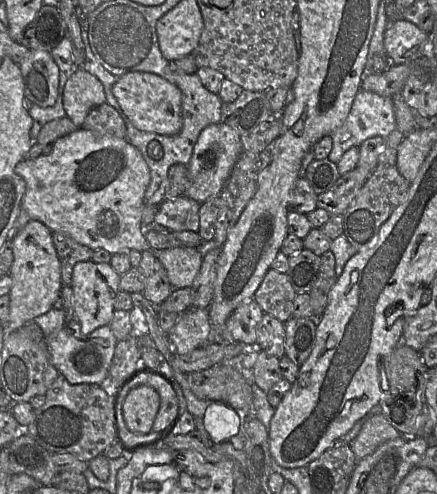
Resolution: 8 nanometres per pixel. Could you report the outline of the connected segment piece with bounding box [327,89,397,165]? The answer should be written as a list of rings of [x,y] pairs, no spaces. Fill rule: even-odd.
[[[361,89],[344,123],[330,134],[333,147],[327,159],[337,165],[348,149],[374,136],[386,138],[395,129],[391,98]]]

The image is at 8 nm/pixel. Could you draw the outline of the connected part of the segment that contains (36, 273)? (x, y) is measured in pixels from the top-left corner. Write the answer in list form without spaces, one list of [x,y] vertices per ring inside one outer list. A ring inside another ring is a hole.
[[[30,219],[12,241],[14,260],[10,268],[13,285],[9,292],[8,332],[17,331],[53,308],[63,286],[61,265],[52,239],[52,231],[43,223]]]

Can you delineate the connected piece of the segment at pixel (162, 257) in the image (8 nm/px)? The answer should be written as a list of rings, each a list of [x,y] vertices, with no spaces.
[[[179,246],[153,252],[165,268],[174,289],[192,287],[202,263],[202,255],[197,248]]]

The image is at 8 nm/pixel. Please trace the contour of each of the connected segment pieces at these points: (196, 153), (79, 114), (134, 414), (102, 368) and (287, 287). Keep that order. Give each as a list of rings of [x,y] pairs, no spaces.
[[[223,122],[209,125],[201,131],[188,164],[188,186],[185,192],[187,197],[202,204],[221,192],[236,161],[243,153],[240,137]]]
[[[78,69],[66,81],[63,91],[63,106],[76,126],[82,127],[88,113],[106,103],[103,83],[84,69]]]
[[[139,385],[132,388],[122,406],[125,424],[134,433],[150,433],[159,406],[160,396],[152,387]]]
[[[78,320],[66,323],[65,327],[46,338],[51,362],[71,384],[107,386],[109,369],[118,340],[110,325],[101,326],[88,335],[83,335]]]
[[[269,269],[254,293],[253,300],[264,313],[285,323],[293,317],[296,295],[286,274]]]

